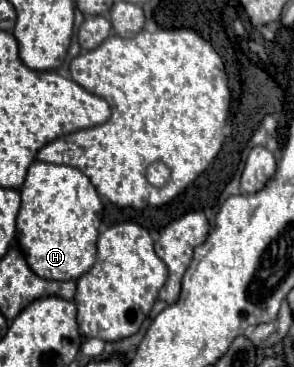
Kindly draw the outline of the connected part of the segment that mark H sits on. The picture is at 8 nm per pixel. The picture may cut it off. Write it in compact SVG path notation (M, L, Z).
M34 161L28 167L28 175L20 189L20 195L22 195L22 205L16 217L16 235L28 267L42 279L56 279L56 281L74 279L76 281L80 275L84 275L92 267L96 259L96 239L98 239L96 227L100 225L100 219L102 219L102 201L94 185L76 167Z

